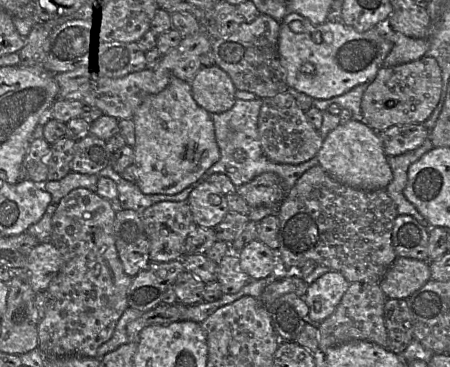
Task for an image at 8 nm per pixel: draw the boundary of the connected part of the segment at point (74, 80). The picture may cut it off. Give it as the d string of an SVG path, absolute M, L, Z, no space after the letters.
M200 31L193 36L183 38L180 44L169 54L162 56L152 69L130 73L121 78L109 78L95 69L75 68L71 71L54 74L59 89L59 98L76 100L85 106L99 109L102 114L120 119L132 119L135 110L150 95L164 90L174 78L191 82L198 71L204 67L201 56L211 51L213 39Z

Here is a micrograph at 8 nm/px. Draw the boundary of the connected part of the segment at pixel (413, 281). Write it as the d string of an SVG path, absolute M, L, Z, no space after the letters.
M397 257L379 286L388 298L405 299L431 279L429 261Z

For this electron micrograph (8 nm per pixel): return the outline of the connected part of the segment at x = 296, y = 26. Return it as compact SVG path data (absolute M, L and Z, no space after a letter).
M290 12L280 21L278 42L289 89L314 99L326 100L373 81L391 50L391 42L385 37L385 24L359 32L341 21L327 20L316 25L308 18Z

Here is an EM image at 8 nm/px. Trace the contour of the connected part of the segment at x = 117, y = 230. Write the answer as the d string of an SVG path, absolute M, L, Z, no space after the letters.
M133 210L116 212L113 235L124 272L134 277L147 269L150 262L150 244L140 215Z

